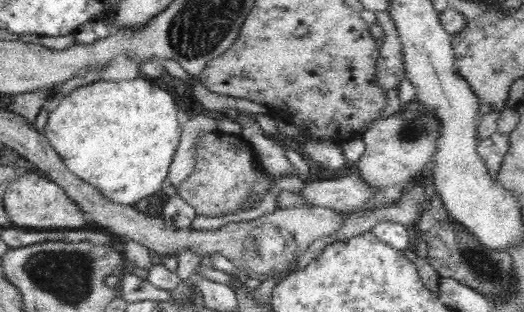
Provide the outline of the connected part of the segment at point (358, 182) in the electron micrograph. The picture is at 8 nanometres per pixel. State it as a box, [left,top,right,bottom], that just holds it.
[297,173,375,213]

